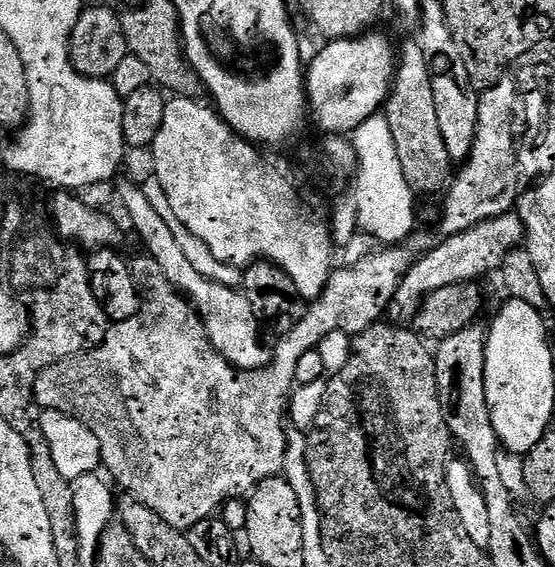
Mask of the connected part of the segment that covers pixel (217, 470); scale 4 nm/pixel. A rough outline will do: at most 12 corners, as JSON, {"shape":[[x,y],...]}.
{"shape":[[435,238],[330,272],[243,372],[159,262],[43,370],[122,493],[188,530],[284,473],[295,369],[378,323]]}

